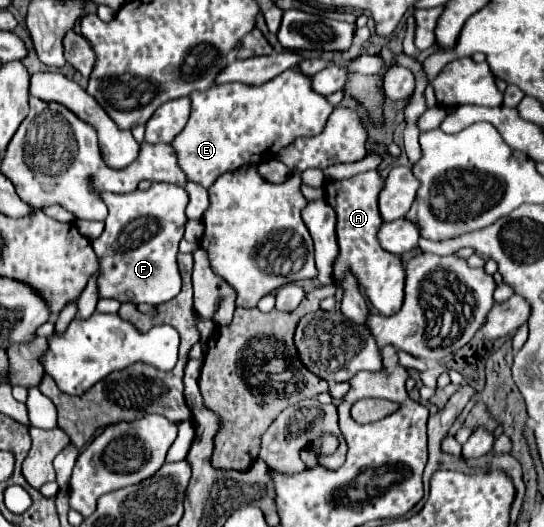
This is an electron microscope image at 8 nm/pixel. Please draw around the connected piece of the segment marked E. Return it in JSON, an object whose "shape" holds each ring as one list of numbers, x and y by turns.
{"shape":[[287,70,261,86,249,86,237,82,217,84,205,92,191,94,189,98,191,98,191,118,183,128,183,132,171,144,177,150,179,166,187,174,187,180,199,182,205,188,209,188,225,172,233,172,245,164,259,164,275,158,279,150,287,148,287,144,291,144,295,138,317,136,323,130,329,112,333,112,333,106,327,102,327,98,311,90,311,78,299,70]]}

